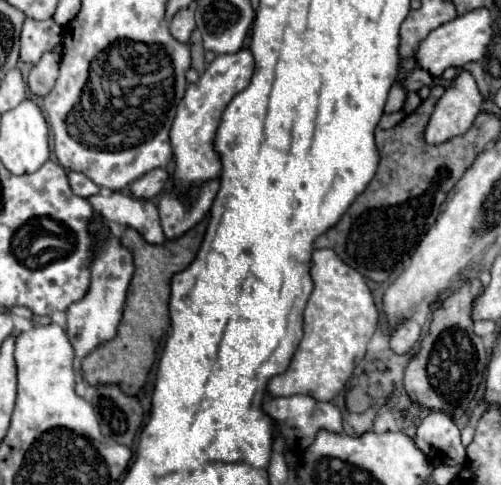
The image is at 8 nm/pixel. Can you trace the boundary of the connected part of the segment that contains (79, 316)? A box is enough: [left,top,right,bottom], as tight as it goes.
[67,238,135,358]

